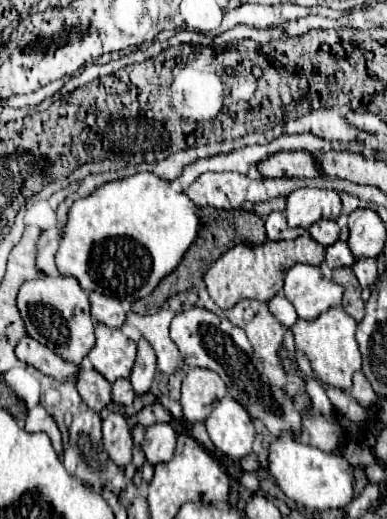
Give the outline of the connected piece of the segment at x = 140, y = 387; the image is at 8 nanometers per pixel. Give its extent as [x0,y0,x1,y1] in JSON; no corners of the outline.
[131,339,157,395]

